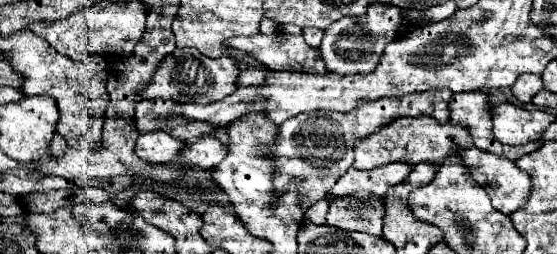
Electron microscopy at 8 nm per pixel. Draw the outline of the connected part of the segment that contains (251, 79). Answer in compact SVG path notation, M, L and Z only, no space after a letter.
M258 63L258 71L250 71L250 67L246 65L240 65L240 75L238 75L238 81L236 85L238 87L248 87L248 85L256 85L256 87L262 87L266 85L266 75L268 75L268 67L264 63Z

